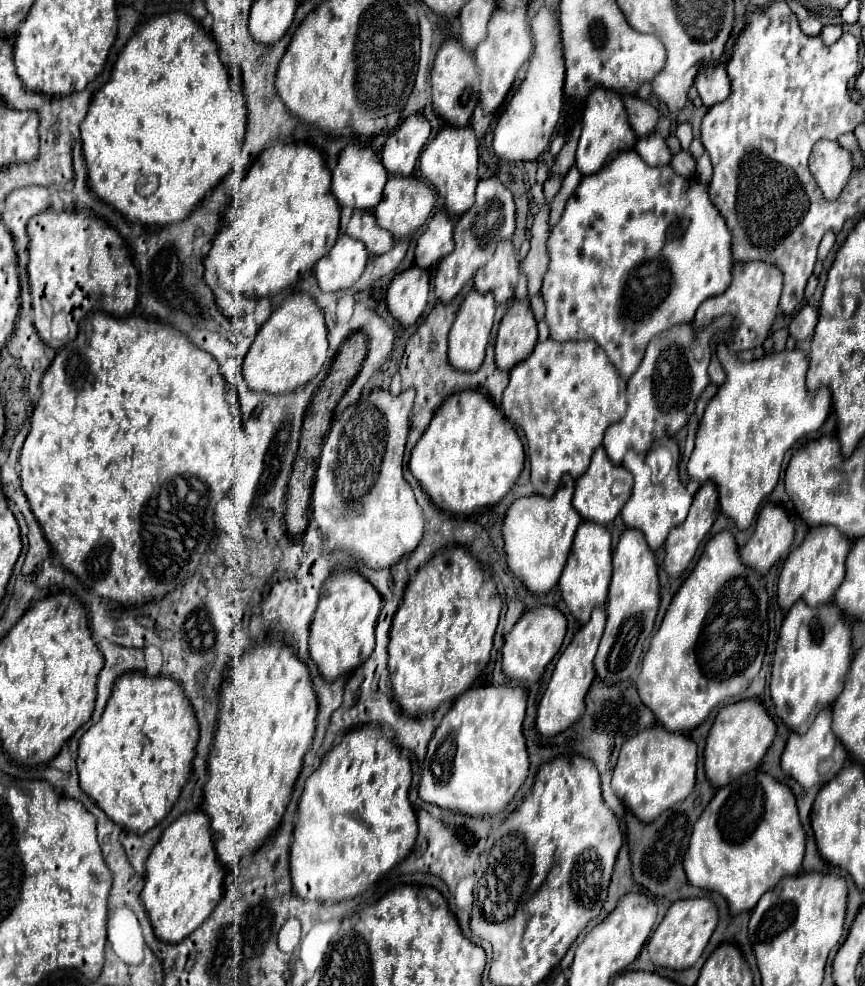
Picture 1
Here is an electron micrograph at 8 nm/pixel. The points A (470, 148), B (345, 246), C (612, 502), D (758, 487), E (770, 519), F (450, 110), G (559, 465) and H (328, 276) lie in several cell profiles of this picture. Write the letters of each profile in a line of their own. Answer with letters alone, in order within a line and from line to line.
A
B H
C
D
E
F
G

